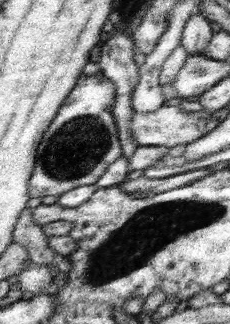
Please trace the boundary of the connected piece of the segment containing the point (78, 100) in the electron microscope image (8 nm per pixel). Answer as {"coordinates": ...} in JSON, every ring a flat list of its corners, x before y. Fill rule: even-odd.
{"coordinates":[[85,76,74,86,73,92,66,98,65,104,59,109,53,124,46,130,41,144,38,146,38,160,34,174,30,178,31,198,59,196,69,193,79,186,96,184,107,168,122,156,121,140,118,138,118,124,114,118,115,96,118,88,105,76]]}

